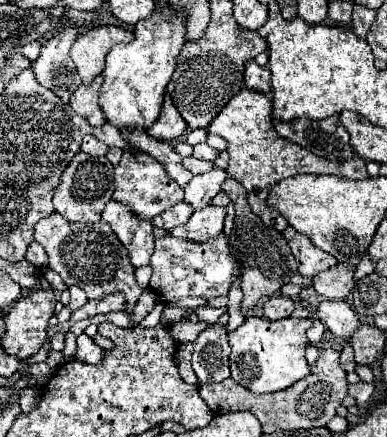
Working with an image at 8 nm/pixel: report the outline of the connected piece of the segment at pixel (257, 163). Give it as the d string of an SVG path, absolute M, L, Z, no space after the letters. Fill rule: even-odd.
M248 87L240 89L238 95L234 95L228 105L214 117L210 123L208 131L212 135L220 135L228 141L228 155L230 155L230 165L228 165L228 175L238 179L246 191L248 191L248 205L254 215L258 215L268 227L276 231L284 231L288 223L278 215L272 207L266 205L266 195L270 187L286 177L294 177L300 173L314 173L314 175L340 175L348 179L366 179L366 161L360 155L354 155L346 163L334 163L324 157L318 157L304 147L286 141L274 131L272 125L272 101L258 91L252 91Z

